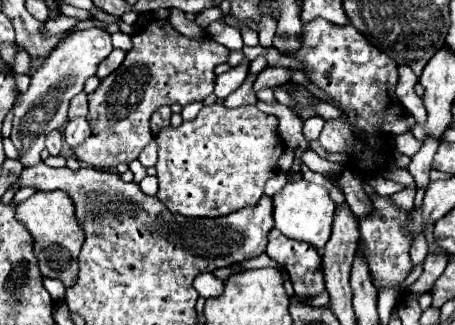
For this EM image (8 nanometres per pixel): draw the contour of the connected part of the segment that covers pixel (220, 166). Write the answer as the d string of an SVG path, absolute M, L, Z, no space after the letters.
M212 104L204 106L194 120L182 122L180 128L160 130L156 136L158 198L170 212L192 218L216 218L256 206L266 180L276 172L276 160L284 152L276 126L276 116L268 116L256 106L226 108Z

